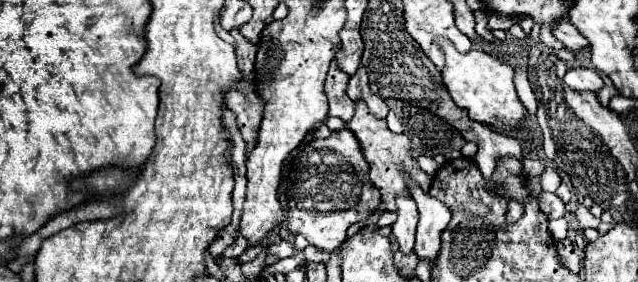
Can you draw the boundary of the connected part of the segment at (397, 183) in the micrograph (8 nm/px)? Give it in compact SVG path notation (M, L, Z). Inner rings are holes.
M364 101L356 103L356 113L354 117L348 121L348 129L356 135L356 139L360 141L362 153L366 157L366 161L370 163L370 181L374 183L374 187L380 189L382 193L382 201L386 203L388 211L396 211L396 203L390 203L396 199L396 195L408 195L408 187L406 187L406 179L404 173L408 173L418 187L422 187L426 193L430 189L430 175L426 175L418 161L410 155L410 139L406 135L396 135L386 127L384 119L378 119L370 113L370 109L366 107Z

